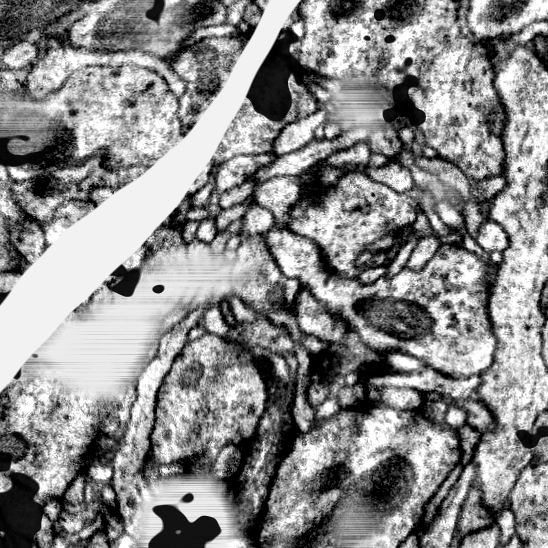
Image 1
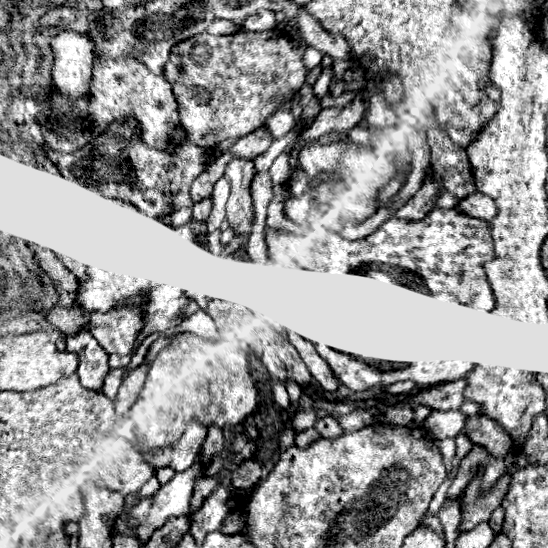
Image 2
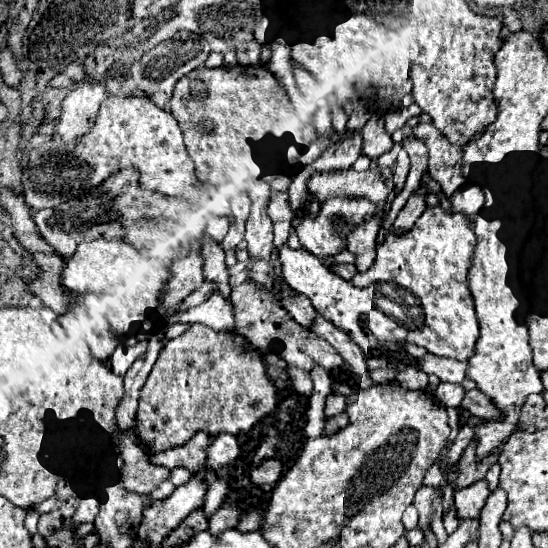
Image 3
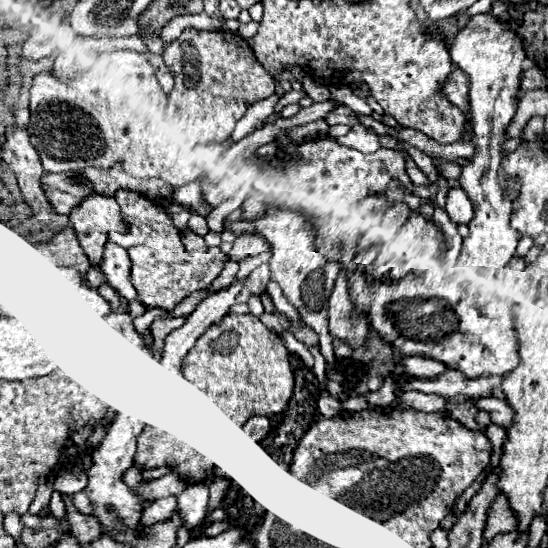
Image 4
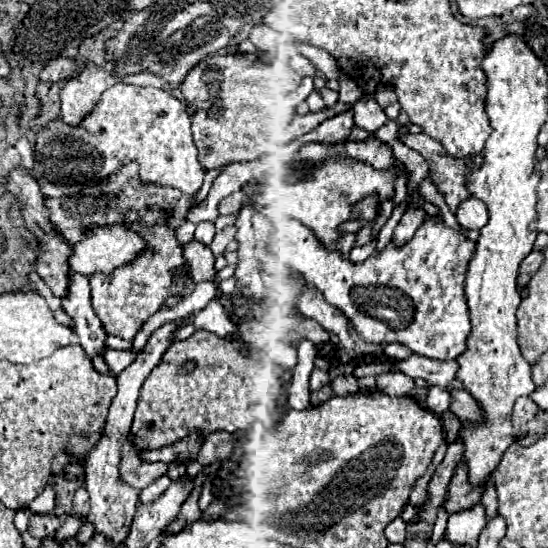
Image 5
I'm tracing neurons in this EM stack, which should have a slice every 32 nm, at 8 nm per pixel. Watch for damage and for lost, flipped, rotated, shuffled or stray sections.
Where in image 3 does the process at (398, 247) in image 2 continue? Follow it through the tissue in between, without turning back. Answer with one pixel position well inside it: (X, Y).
(417, 291)

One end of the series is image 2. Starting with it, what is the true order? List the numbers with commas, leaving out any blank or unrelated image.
2, 3, 5, 1, 4

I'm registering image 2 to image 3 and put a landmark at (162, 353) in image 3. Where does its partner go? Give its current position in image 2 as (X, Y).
(157, 366)

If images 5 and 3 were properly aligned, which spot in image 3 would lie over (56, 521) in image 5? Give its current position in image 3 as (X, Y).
(65, 522)

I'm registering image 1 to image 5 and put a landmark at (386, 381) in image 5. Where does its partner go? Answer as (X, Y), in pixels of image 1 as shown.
(395, 393)

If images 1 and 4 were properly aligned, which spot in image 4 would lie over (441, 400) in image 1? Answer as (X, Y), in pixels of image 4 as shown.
(469, 401)

